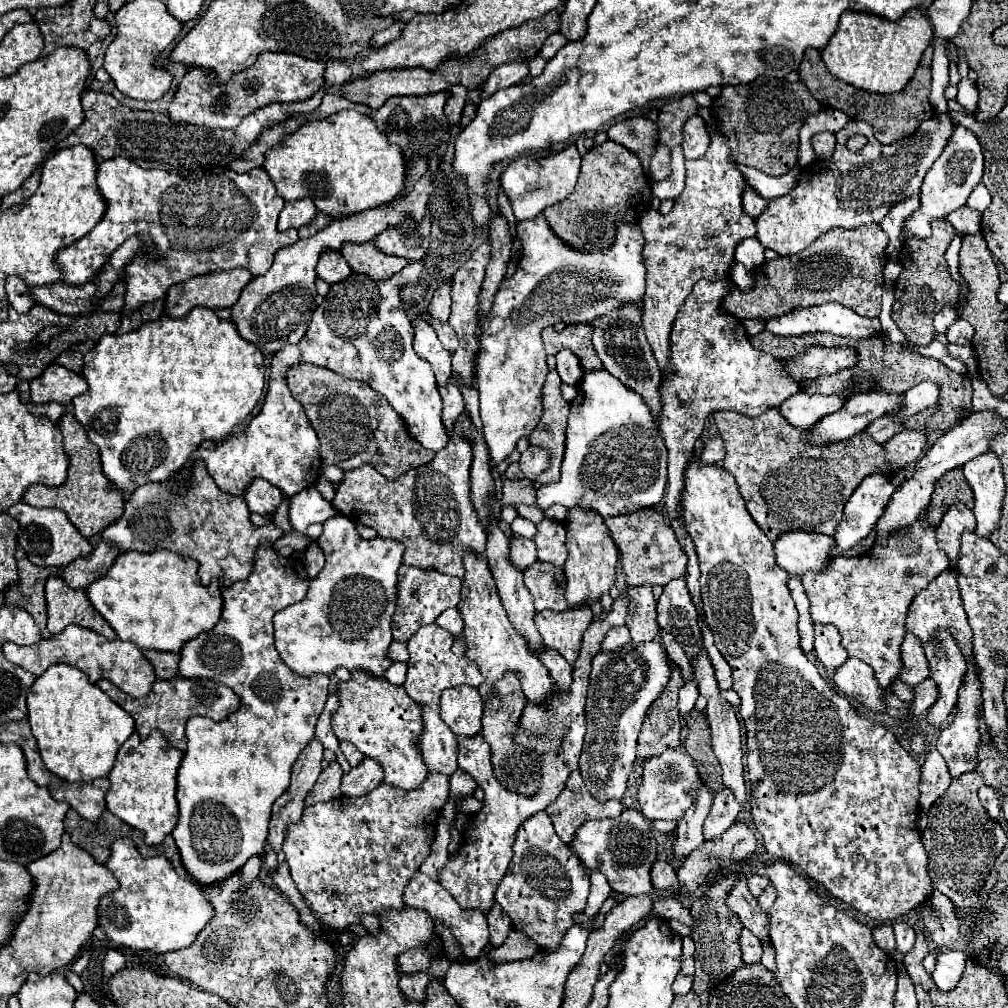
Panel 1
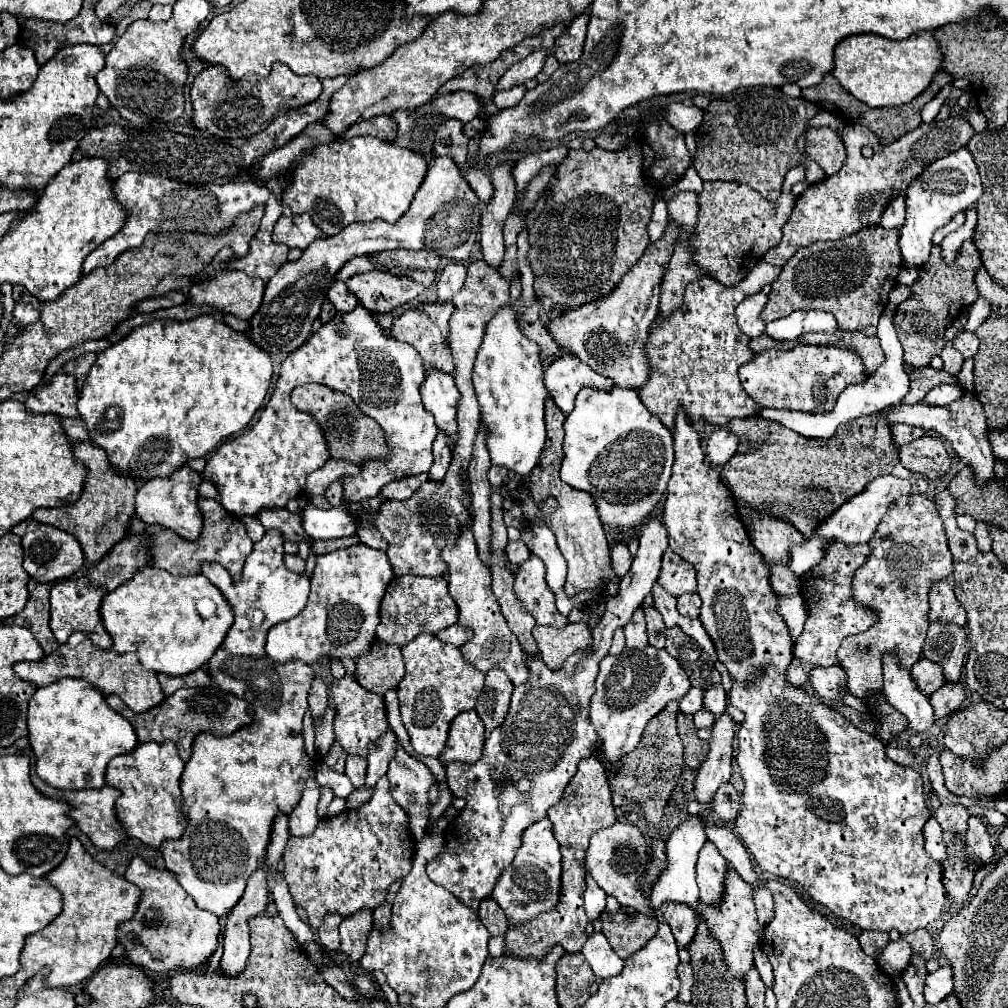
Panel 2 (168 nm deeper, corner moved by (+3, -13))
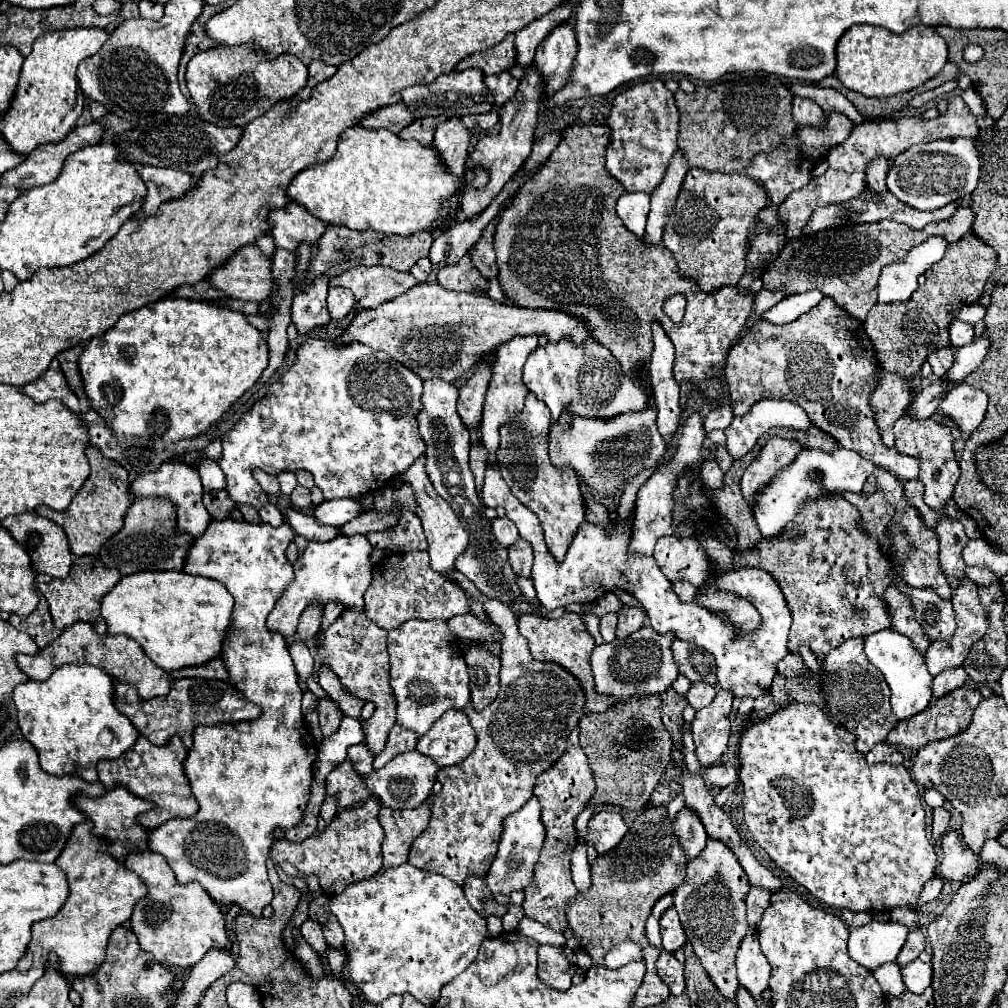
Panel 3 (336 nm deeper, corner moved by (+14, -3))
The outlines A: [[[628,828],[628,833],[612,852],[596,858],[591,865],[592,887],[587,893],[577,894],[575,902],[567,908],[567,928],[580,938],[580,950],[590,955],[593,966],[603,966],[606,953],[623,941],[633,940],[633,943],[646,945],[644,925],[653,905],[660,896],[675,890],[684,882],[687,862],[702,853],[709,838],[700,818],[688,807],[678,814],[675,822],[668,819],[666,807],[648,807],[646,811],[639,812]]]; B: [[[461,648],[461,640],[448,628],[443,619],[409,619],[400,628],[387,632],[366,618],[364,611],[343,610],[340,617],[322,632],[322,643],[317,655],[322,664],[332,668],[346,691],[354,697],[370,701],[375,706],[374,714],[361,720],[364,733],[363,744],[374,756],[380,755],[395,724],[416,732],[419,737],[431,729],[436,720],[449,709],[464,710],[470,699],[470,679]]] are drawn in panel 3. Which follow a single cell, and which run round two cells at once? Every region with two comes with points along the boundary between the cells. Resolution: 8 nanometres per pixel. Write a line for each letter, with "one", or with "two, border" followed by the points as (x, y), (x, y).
A: two, border (673, 822), (673, 832), (677, 838), (677, 843), (688, 860)
B: two, border (387, 632), (388, 684), (395, 703), (396, 723)

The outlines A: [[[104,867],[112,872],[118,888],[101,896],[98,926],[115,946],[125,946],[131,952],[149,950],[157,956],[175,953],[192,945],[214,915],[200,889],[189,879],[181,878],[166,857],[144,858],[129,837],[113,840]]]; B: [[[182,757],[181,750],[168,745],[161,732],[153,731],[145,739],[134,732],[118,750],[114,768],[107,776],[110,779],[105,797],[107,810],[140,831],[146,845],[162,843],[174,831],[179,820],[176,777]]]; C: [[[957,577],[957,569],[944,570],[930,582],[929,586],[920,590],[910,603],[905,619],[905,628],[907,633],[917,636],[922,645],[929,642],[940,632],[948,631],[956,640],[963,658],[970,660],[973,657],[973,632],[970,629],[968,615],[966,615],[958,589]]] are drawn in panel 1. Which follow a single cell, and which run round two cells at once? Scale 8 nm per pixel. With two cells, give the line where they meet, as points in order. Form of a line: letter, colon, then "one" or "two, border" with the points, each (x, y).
A: one
B: one
C: one

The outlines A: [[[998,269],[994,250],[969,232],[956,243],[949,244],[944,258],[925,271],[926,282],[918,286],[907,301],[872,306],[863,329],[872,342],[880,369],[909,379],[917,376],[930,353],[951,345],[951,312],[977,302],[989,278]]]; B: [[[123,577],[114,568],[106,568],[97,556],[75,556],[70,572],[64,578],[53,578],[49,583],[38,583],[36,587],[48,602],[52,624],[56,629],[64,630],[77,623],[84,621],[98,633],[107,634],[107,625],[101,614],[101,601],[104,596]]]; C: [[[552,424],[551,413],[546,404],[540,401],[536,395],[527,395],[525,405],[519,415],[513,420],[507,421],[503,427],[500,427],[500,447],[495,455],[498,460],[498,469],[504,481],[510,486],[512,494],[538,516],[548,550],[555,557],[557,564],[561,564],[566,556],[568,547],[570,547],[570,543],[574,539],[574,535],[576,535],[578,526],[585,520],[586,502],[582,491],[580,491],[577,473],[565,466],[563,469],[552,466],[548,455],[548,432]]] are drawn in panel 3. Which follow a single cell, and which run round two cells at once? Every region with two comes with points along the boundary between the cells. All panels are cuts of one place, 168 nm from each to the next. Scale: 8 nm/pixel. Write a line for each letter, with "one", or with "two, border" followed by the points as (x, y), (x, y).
A: one
B: one
C: one

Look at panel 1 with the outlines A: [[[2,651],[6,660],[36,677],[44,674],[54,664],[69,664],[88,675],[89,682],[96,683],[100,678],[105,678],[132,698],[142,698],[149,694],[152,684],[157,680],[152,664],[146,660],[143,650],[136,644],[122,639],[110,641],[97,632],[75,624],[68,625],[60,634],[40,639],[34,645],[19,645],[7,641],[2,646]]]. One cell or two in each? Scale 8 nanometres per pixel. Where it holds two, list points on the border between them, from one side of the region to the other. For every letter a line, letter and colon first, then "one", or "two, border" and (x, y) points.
A: one

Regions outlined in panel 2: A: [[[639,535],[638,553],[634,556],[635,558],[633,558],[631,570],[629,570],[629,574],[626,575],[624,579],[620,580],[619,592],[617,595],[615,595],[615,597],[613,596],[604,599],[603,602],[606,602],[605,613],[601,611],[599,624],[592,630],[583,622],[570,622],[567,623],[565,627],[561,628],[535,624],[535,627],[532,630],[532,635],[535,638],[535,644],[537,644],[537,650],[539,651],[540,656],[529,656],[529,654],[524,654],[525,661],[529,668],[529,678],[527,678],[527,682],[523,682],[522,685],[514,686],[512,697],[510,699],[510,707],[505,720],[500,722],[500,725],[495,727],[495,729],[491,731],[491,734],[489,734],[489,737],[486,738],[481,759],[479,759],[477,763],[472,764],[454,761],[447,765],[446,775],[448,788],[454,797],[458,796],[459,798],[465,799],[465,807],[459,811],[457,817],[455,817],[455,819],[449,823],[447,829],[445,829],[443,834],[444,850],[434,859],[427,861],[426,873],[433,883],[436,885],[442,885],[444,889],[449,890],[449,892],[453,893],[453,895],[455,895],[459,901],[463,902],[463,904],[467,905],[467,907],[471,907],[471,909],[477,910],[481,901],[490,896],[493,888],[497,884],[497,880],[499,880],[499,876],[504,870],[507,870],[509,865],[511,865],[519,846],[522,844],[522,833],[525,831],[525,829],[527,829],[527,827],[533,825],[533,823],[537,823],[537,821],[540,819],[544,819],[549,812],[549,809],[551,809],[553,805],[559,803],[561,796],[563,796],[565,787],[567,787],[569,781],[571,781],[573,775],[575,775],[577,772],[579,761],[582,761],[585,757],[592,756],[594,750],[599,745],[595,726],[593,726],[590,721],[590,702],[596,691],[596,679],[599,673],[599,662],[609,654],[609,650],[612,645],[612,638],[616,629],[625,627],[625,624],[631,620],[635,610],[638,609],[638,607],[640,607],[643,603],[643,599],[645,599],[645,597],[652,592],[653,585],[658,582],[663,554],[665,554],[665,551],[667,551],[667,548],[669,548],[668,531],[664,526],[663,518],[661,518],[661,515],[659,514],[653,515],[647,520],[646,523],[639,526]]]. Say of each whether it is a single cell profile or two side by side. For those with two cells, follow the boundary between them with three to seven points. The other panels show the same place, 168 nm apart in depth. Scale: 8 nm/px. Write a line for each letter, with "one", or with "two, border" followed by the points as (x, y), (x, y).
A: two, border (591, 630), (590, 646), (573, 652), (560, 668), (551, 669), (539, 657)

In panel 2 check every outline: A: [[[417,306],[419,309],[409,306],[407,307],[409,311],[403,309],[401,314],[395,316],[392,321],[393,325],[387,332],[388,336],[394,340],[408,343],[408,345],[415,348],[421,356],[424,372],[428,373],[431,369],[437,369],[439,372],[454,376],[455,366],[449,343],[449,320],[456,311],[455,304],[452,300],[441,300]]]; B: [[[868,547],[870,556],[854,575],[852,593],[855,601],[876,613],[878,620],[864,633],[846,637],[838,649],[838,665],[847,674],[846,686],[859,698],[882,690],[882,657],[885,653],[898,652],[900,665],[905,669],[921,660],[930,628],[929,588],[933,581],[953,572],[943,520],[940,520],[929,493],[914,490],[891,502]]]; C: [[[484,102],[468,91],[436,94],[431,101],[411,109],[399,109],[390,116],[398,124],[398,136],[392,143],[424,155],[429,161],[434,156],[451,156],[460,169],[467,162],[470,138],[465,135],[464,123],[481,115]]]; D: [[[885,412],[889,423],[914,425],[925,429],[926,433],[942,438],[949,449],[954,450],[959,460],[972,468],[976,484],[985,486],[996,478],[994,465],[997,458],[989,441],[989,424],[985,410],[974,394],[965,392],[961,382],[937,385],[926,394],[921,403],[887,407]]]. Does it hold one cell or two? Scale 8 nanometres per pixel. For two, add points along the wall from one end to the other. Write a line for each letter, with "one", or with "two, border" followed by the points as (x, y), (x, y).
A: one
B: one
C: two, border (464, 122), (458, 118), (449, 118), (438, 127), (433, 135), (431, 145), (433, 156)
D: two, border (966, 392), (948, 404), (933, 405), (922, 402)

